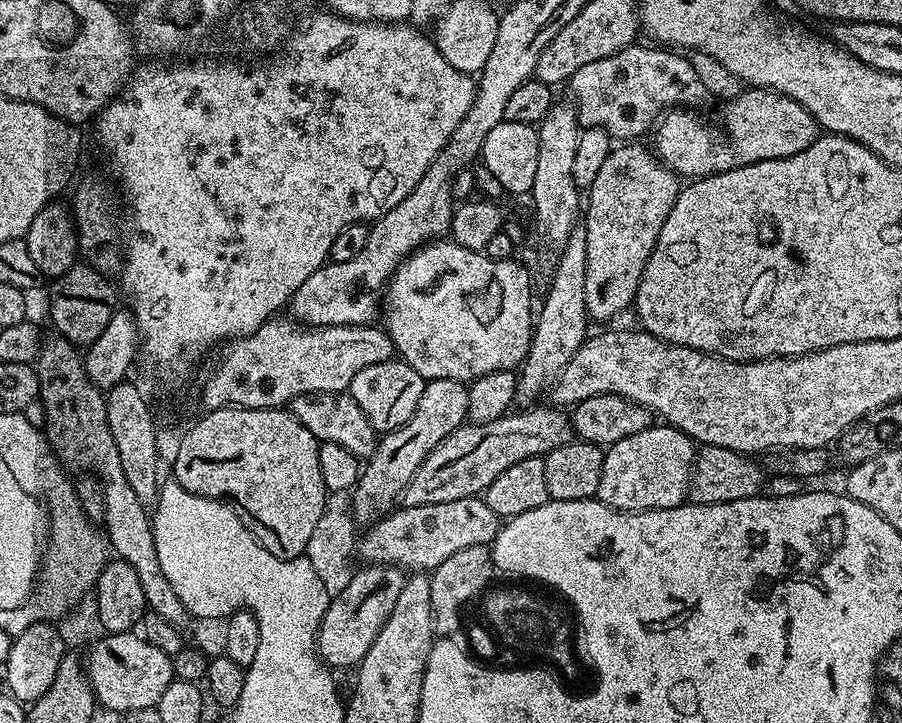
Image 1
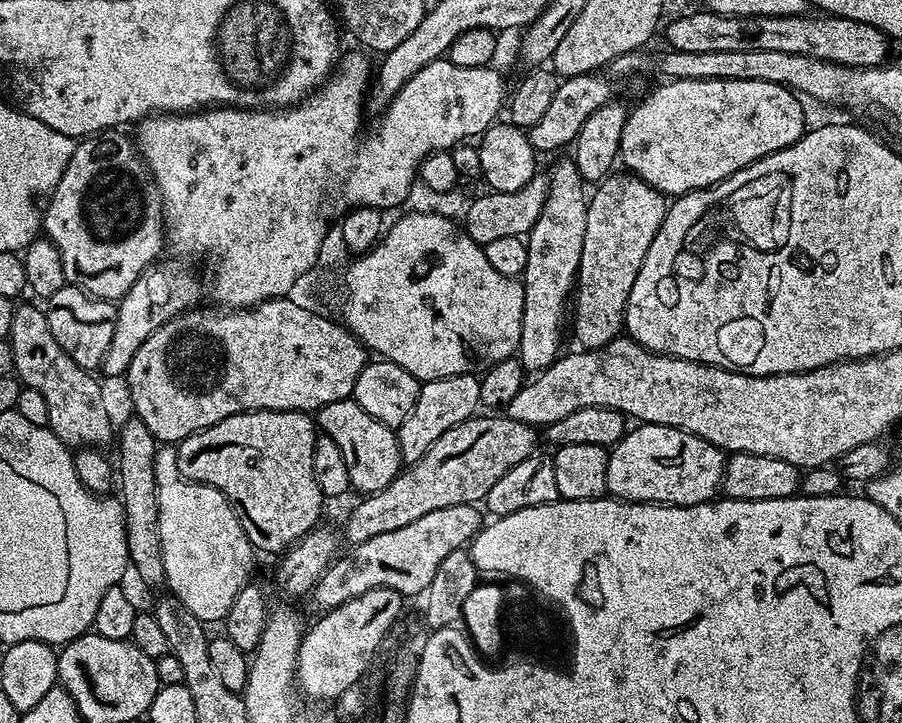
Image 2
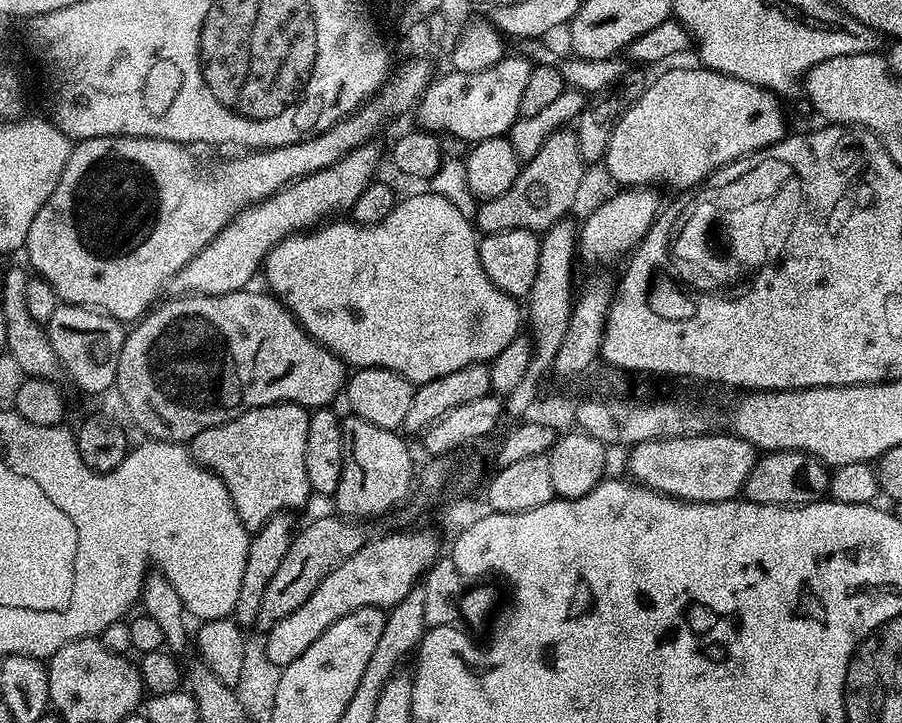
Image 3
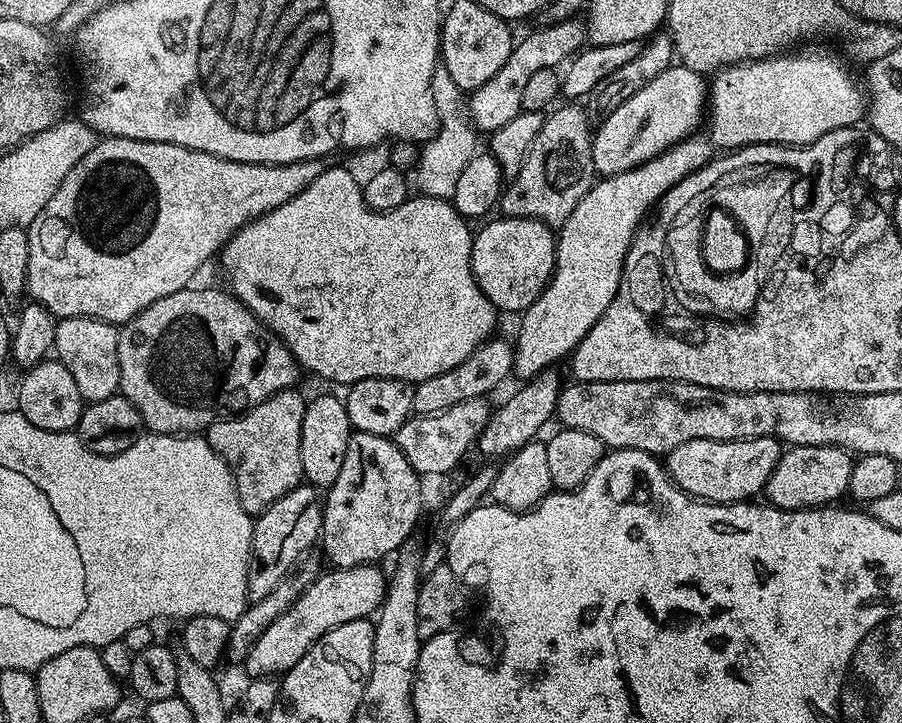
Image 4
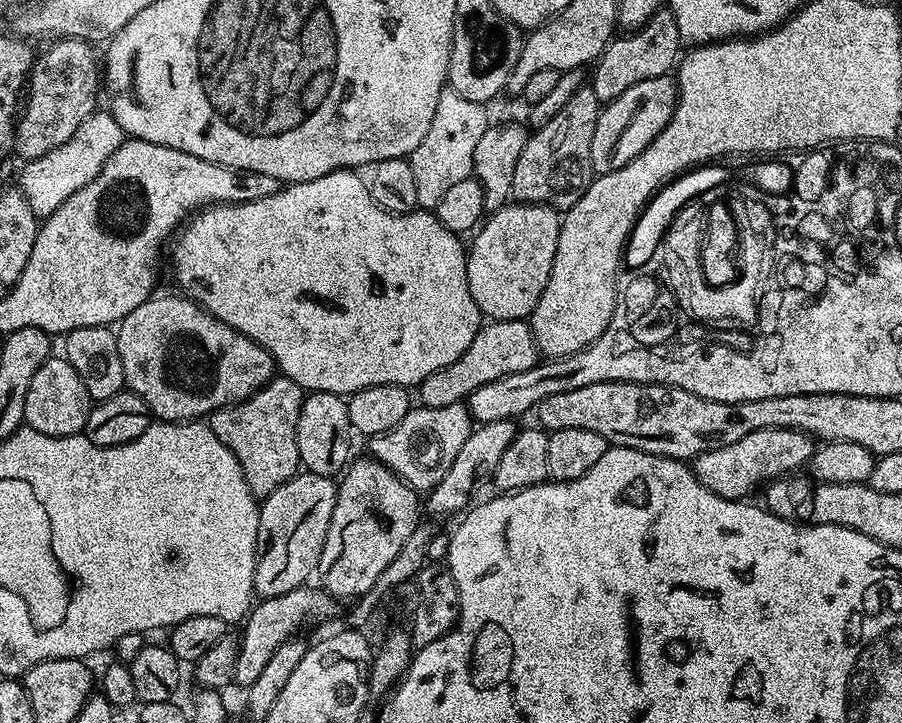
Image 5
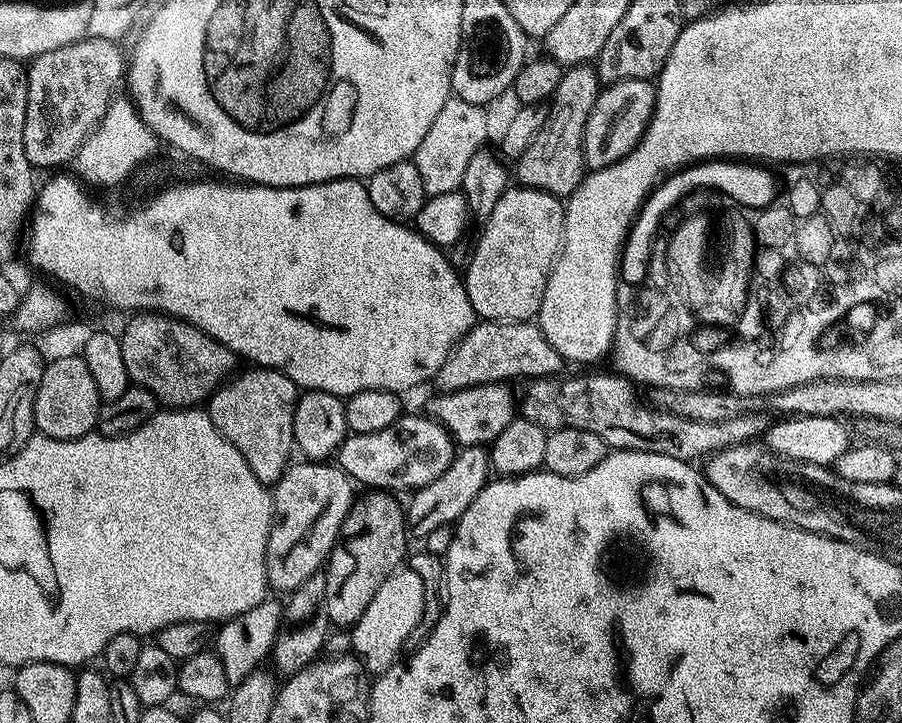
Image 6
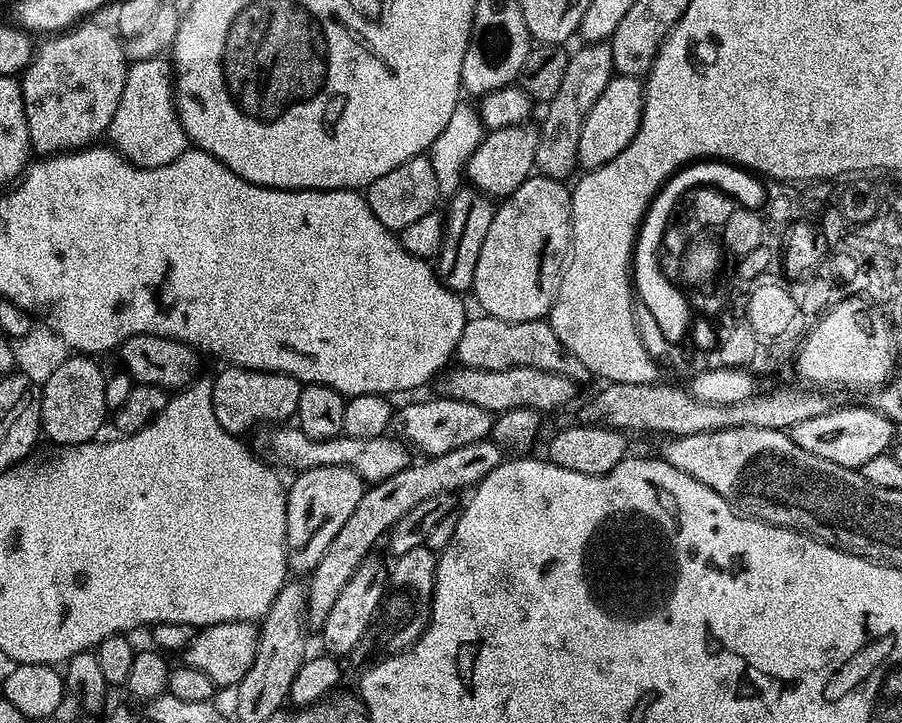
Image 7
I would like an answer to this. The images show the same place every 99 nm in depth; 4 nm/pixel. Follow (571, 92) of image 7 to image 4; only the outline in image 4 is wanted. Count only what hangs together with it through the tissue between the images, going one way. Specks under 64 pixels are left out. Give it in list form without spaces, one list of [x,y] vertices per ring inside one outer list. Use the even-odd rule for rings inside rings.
[[[576,102],[562,104],[545,115],[538,138],[534,138],[518,174],[507,181],[498,205],[503,215],[541,220],[553,230],[574,214],[574,206],[582,202],[598,176],[592,157],[594,124],[587,107]]]

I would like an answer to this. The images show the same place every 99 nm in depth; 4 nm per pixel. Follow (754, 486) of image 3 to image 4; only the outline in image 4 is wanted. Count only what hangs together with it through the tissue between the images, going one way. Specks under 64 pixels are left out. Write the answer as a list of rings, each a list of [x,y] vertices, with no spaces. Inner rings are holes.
[[[837,444],[822,446],[785,447],[780,454],[778,466],[770,474],[763,495],[767,503],[774,508],[783,508],[785,512],[797,512],[800,508],[823,508],[835,505],[848,496],[850,470],[854,463],[853,453]]]

